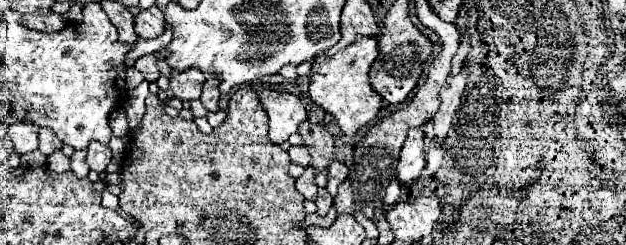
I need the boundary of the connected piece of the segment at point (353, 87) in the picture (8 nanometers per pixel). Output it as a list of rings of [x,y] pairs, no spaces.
[[[358,38],[344,50],[336,52],[334,56],[324,56],[324,58],[316,56],[312,62],[316,66],[312,70],[310,86],[308,86],[310,98],[316,106],[324,108],[336,118],[340,126],[340,136],[346,140],[354,138],[360,128],[372,122],[382,108],[382,98],[370,88],[368,82],[368,70],[376,60],[376,54],[378,54],[376,38]]]

